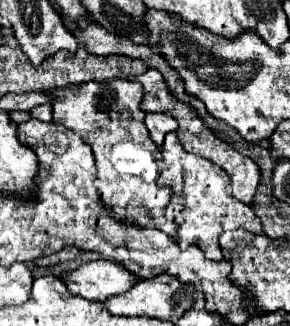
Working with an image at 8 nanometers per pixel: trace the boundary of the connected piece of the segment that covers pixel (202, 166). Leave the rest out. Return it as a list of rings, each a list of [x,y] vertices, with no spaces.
[[[169,132],[165,136],[165,142],[161,146],[161,156],[163,158],[159,162],[157,184],[173,188],[173,196],[169,202],[169,208],[173,208],[173,210],[167,212],[167,216],[179,224],[177,244],[181,248],[199,246],[207,258],[221,260],[223,254],[221,254],[221,246],[217,242],[221,232],[235,230],[241,224],[247,224],[249,218],[251,218],[251,232],[255,232],[255,234],[263,232],[261,222],[257,220],[257,214],[253,212],[253,208],[243,204],[235,196],[231,196],[231,192],[229,192],[231,180],[229,180],[229,174],[221,166],[217,166],[201,156],[185,152],[175,132]]]

